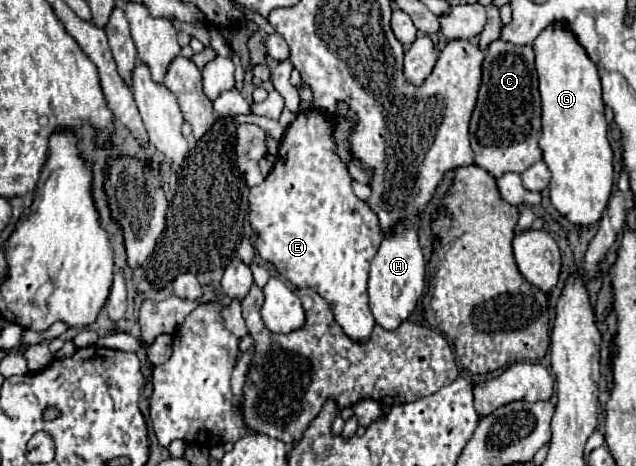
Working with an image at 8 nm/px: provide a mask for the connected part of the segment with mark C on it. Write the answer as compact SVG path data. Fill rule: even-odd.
M495 40L489 44L487 56L483 60L479 98L469 126L469 140L475 152L475 164L485 168L493 178L499 178L507 172L521 174L531 164L541 160L541 150L537 144L539 138L541 138L541 96L539 96L539 80L535 70L533 46L515 46L503 40Z

